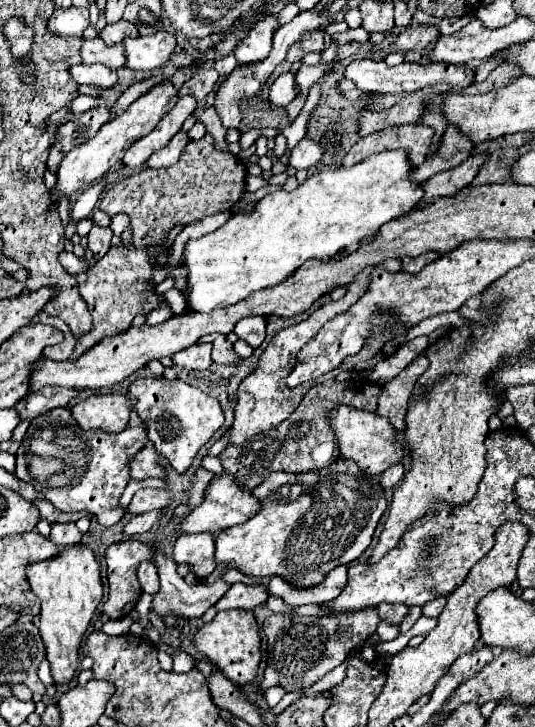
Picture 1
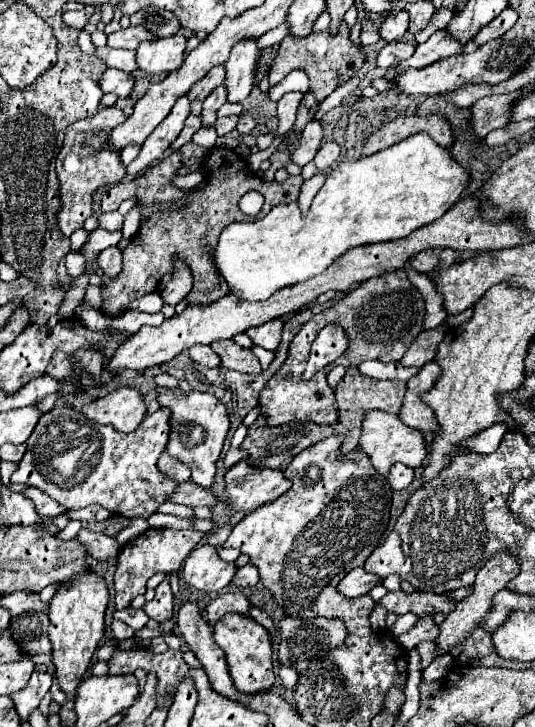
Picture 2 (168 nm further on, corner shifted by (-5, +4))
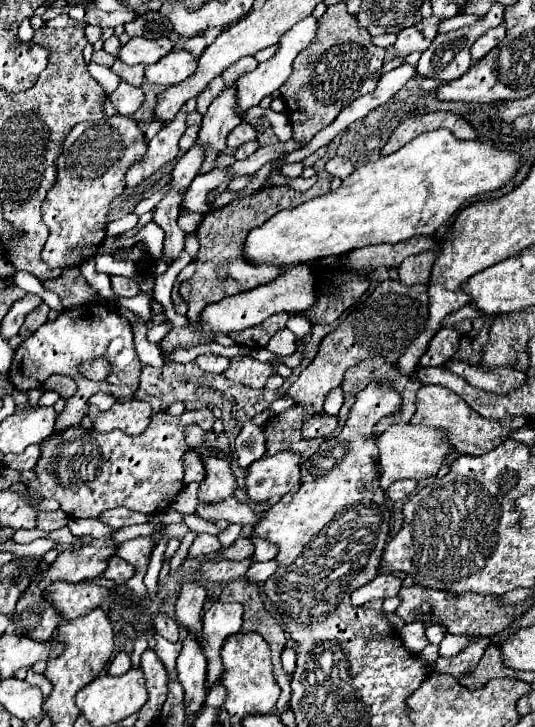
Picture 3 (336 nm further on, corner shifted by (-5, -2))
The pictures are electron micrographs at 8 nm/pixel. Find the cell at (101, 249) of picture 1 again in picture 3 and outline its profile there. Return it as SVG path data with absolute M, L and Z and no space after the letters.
M111 274L111 288L117 296L135 296L139 294L139 286L135 280L127 278L127 276L117 276L117 274Z

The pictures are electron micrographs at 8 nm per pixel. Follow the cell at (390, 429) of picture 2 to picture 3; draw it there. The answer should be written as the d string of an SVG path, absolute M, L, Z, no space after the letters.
M389 426L379 438L379 468L381 468L381 488L387 490L387 486L401 478L413 478L413 480L425 480L433 474L437 474L441 460L451 450L449 444L445 444L445 436L439 428L429 426Z

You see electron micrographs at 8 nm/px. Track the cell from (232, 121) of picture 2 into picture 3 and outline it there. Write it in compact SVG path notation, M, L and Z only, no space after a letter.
M241 122L239 126L235 126L235 128L229 132L229 136L227 136L227 146L229 146L229 148L237 148L237 146L241 146L243 142L253 140L253 138L255 138L255 128L253 128L251 124L247 124L247 122Z

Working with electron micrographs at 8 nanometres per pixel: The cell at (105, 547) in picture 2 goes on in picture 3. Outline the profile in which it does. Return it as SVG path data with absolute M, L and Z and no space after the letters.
M111 556L111 558L109 558L109 566L107 566L107 570L103 572L105 578L115 580L117 584L123 584L123 582L129 580L133 574L135 574L135 568L133 568L129 562L125 562L123 558L119 558L119 556Z

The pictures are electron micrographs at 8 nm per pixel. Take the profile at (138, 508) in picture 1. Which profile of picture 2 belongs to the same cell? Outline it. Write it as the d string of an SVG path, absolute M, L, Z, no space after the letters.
M189 480L189 482L181 482L177 486L177 492L173 494L171 502L195 508L195 506L215 506L219 500L217 500L217 496L211 490L201 488L195 482Z

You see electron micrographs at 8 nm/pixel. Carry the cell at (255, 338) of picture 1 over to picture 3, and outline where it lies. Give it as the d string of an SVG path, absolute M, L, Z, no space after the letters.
M283 328L269 340L269 344L265 348L271 354L275 354L277 358L285 358L285 356L291 356L297 350L297 338L295 338L295 334L291 330Z

